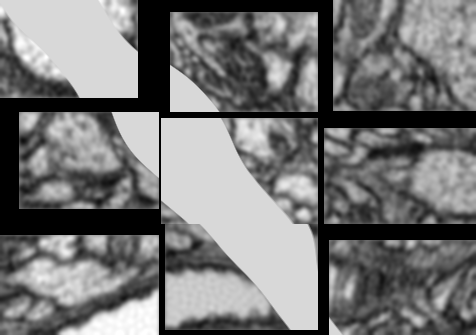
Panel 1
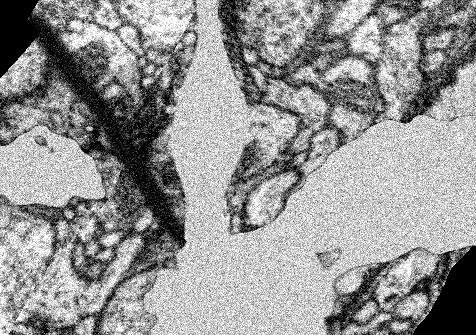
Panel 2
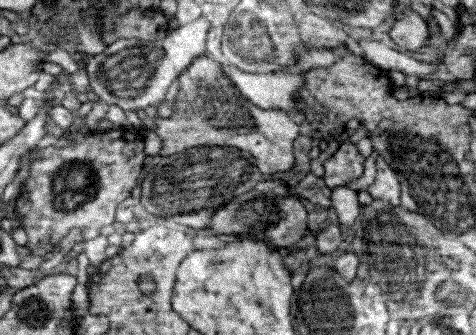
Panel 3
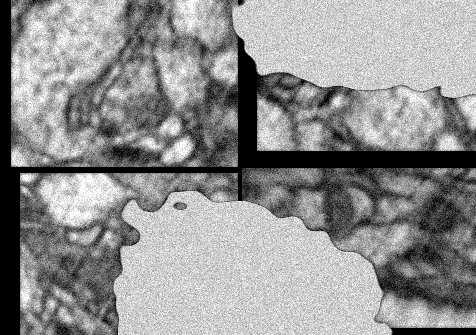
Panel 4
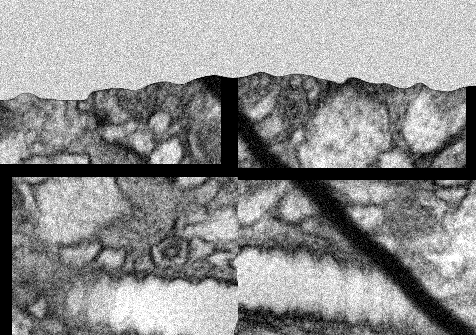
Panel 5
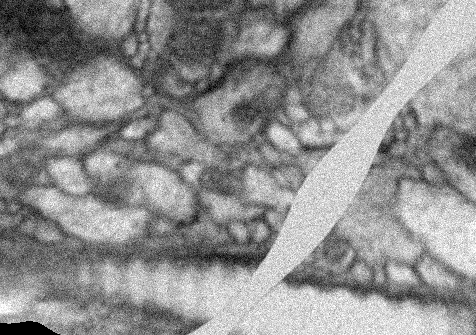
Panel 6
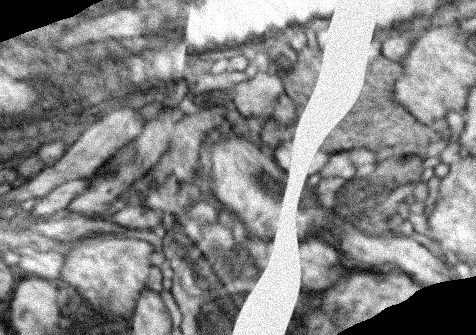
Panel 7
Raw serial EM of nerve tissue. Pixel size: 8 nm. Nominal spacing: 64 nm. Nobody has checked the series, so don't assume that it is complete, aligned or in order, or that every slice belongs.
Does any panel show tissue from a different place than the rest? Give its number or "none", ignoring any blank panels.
3

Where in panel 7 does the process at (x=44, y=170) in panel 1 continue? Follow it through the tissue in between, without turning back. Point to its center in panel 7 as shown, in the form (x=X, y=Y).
(x=44, y=266)

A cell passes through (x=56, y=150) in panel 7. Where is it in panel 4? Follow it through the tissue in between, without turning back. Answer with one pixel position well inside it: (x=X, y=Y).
(x=403, y=267)

